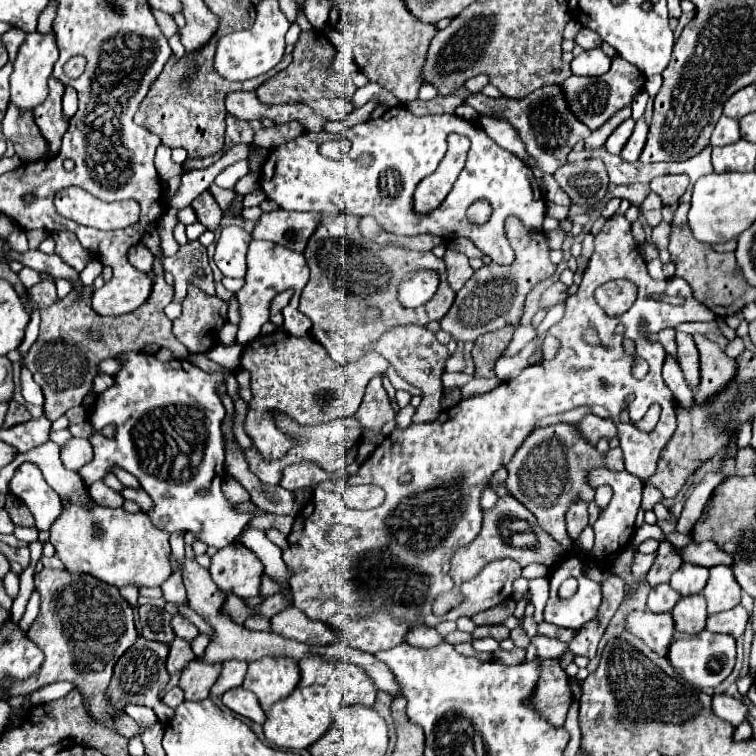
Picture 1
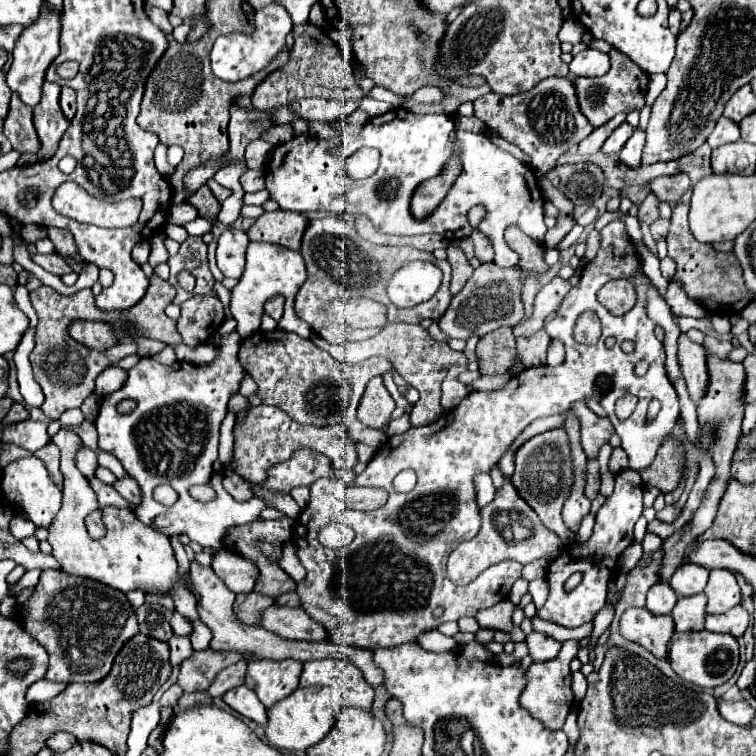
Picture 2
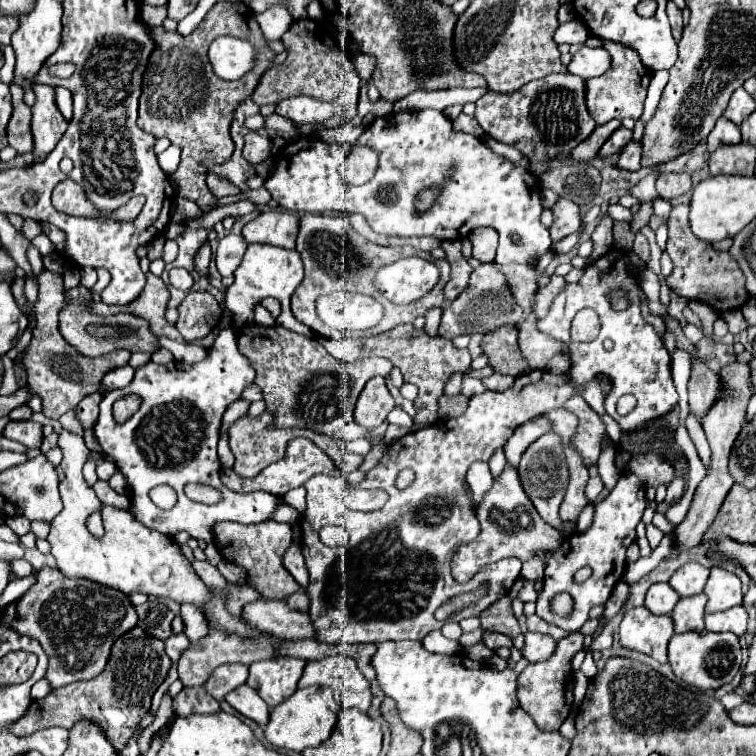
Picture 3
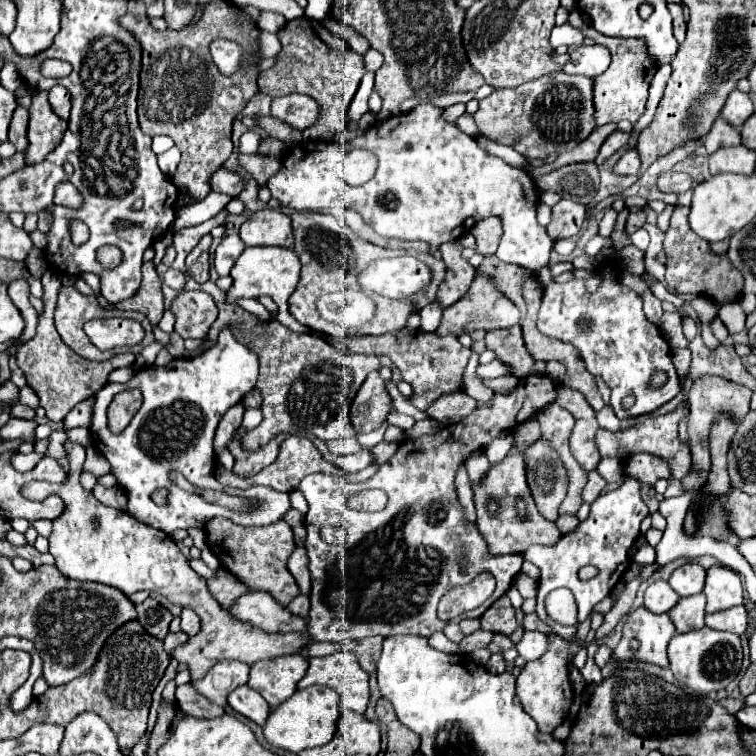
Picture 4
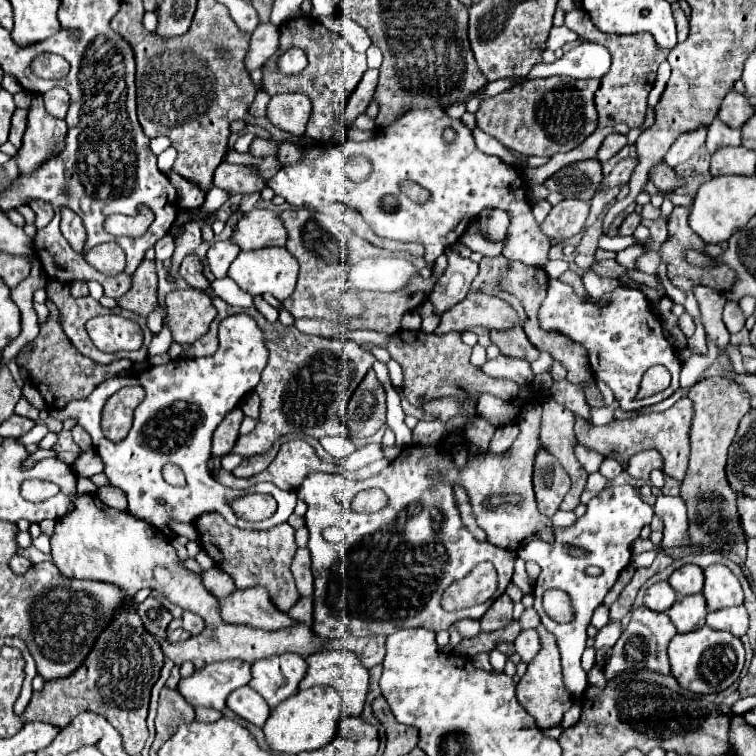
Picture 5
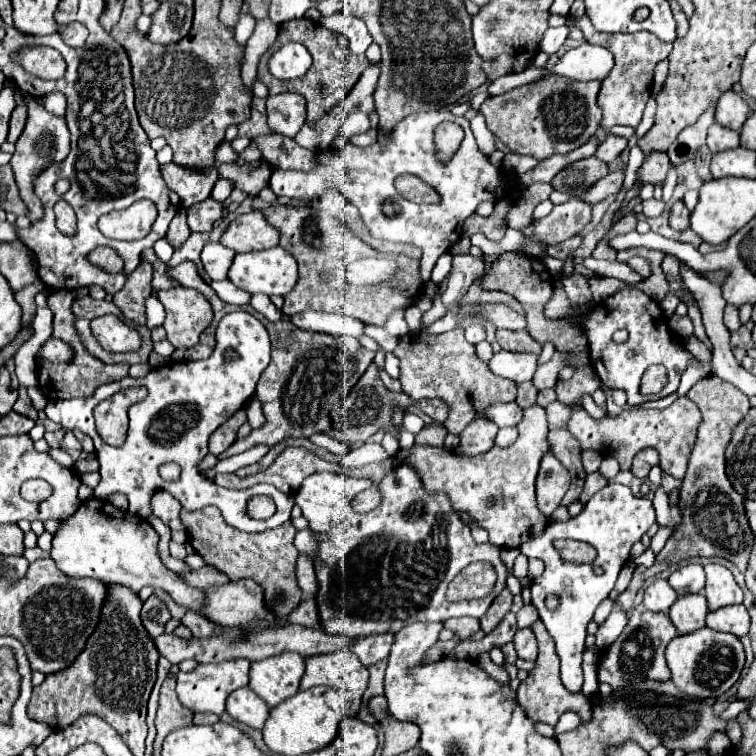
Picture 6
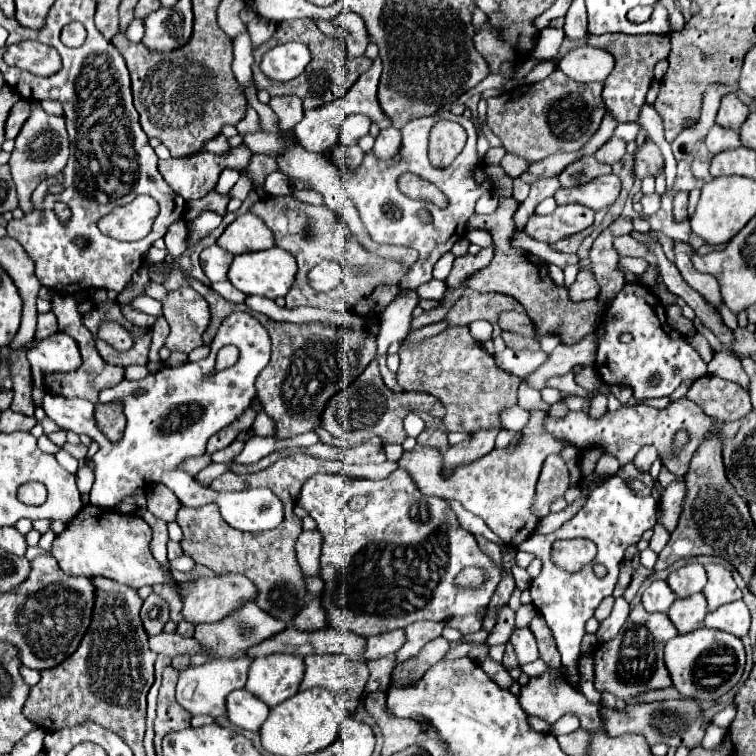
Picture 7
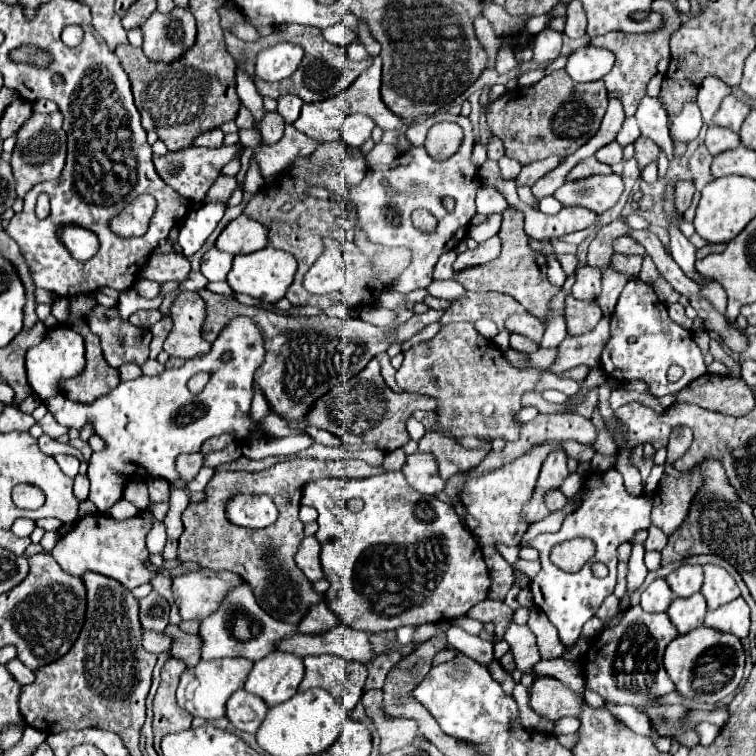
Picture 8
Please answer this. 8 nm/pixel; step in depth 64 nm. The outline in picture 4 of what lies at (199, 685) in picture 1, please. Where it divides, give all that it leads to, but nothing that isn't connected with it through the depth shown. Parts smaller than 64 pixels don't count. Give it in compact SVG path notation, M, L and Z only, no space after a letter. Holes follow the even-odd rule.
M68 440L66 442L66 456L68 456L68 478L60 484L60 498L64 500L64 512L54 518L54 530L50 534L50 554L56 558L56 568L74 580L92 580L100 584L114 586L122 590L126 596L146 590L160 596L166 596L170 602L182 608L194 610L201 618L202 630L198 636L192 636L186 644L174 650L174 658L180 664L186 664L190 672L190 682L204 678L206 670L222 660L238 660L244 664L254 664L258 660L270 660L284 654L296 654L302 646L310 640L304 634L268 634L258 630L246 622L236 620L210 594L206 580L198 578L188 564L188 558L178 550L176 542L154 530L134 516L122 510L114 510L104 506L94 498L90 490L80 486L82 464L86 458L86 450L82 444ZM98 518L100 526L94 528L92 520Z

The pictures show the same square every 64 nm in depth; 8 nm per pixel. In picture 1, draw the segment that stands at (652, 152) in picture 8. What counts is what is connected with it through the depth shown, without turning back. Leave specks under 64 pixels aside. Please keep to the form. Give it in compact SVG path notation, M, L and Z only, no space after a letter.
M680 174L680 176L660 176L660 178L654 178L650 182L650 190L656 192L662 198L664 206L674 208L674 206L678 206L680 196L686 192L688 182L690 180L684 174Z

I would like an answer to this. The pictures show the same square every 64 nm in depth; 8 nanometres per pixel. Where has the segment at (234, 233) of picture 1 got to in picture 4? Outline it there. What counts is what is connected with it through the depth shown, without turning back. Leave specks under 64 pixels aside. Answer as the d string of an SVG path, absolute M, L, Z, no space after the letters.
M228 234L222 238L220 246L216 248L216 254L214 254L214 266L218 270L220 276L228 276L234 262L238 260L238 256L244 252L246 244L238 238L238 234Z

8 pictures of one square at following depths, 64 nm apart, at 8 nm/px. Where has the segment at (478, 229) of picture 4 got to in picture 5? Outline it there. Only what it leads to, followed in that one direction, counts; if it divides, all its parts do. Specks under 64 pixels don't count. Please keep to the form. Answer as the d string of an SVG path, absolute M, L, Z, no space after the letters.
M492 210L486 218L480 218L480 226L488 242L502 242L506 236L508 224L510 224L510 218L502 210Z

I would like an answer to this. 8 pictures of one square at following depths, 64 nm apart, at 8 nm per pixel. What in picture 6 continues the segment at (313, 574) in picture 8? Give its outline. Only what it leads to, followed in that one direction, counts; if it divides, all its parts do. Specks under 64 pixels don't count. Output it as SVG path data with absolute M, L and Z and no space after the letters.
M300 530L300 532L296 534L294 546L298 548L298 552L304 552L304 554L308 554L308 556L312 558L318 540L320 540L320 536L314 536L310 530Z

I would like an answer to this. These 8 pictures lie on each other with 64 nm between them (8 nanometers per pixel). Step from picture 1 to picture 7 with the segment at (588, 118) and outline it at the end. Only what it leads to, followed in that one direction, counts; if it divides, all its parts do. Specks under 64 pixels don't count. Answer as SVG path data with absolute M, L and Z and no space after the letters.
M602 34L602 36L588 36L588 44L608 50L616 58L616 66L612 74L604 80L602 100L606 112L612 114L616 122L638 122L638 114L646 102L646 92L652 84L652 70L656 62L668 58L670 54L670 40L666 36L642 34L642 36L626 36L626 34Z

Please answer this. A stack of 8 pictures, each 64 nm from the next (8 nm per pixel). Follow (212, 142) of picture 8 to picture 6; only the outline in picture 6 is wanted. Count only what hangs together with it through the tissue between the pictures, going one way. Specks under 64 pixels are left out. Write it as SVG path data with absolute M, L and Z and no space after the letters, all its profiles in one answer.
M222 142L218 148L216 148L216 162L222 164L222 162L236 162L238 160L238 154L232 150L230 142Z

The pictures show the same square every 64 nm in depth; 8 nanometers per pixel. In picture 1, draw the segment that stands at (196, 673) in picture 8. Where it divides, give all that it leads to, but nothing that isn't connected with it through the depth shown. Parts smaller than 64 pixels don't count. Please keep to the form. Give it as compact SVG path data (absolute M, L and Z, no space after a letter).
M226 660L216 684L210 690L210 694L222 696L226 690L242 686L242 680L246 676L246 666L248 666L248 662L242 662L242 660Z

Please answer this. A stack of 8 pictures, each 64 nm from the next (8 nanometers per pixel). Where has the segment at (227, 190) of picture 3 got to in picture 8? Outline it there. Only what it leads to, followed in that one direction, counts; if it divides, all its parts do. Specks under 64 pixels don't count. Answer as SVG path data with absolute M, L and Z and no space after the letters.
M288 124L280 142L254 150L254 160L260 166L260 174L268 178L272 174L282 172L298 154L312 154L314 148L316 142L312 138L300 134L294 126Z

